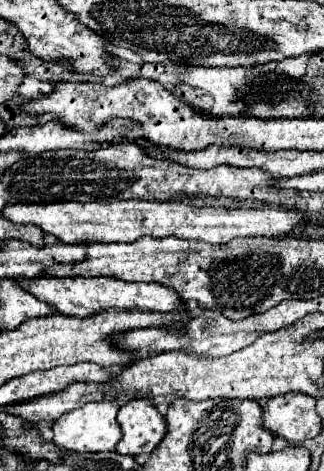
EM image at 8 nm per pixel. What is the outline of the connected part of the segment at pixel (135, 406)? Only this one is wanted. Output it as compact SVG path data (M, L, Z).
M133 399L119 409L117 421L123 431L123 439L117 445L117 453L123 455L141 455L151 453L161 437L167 433L163 415L151 401Z

